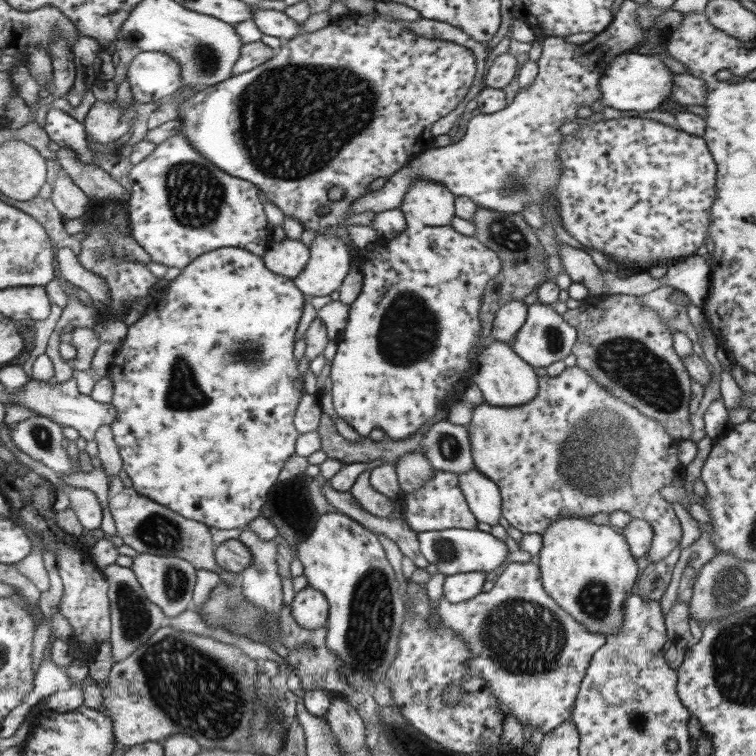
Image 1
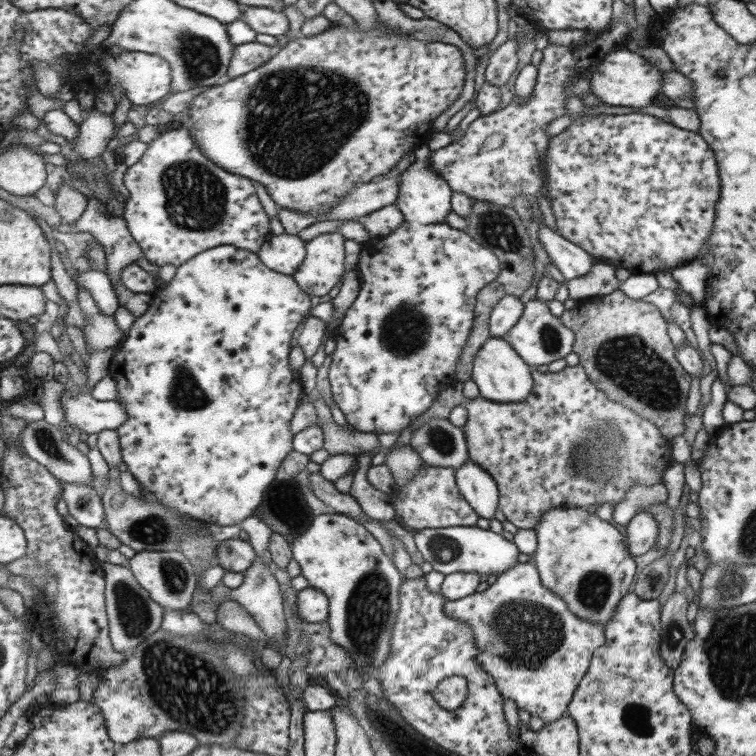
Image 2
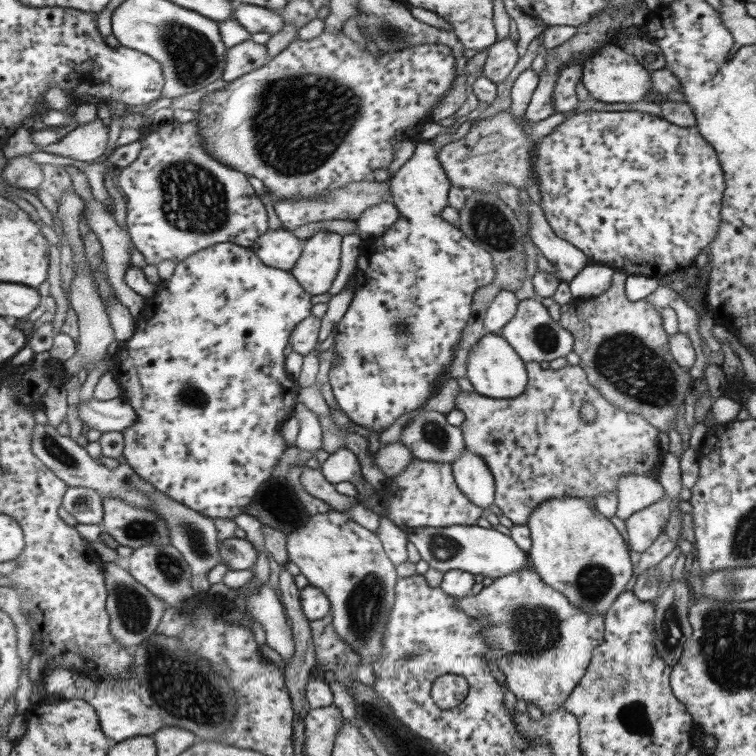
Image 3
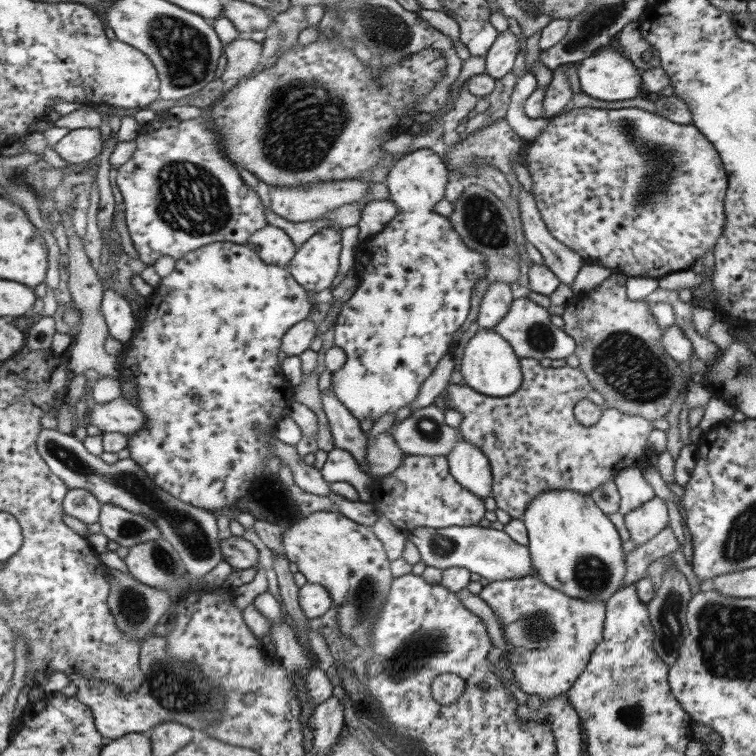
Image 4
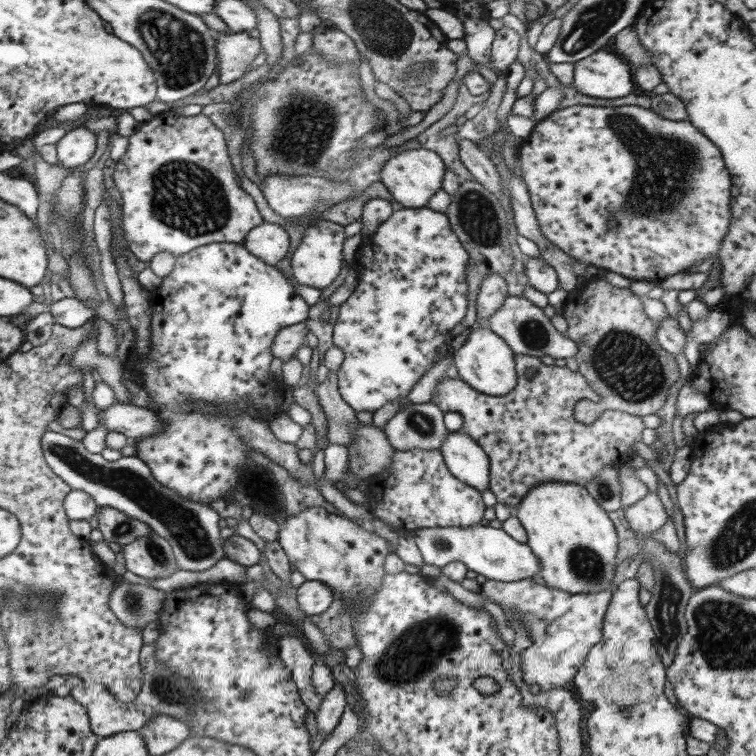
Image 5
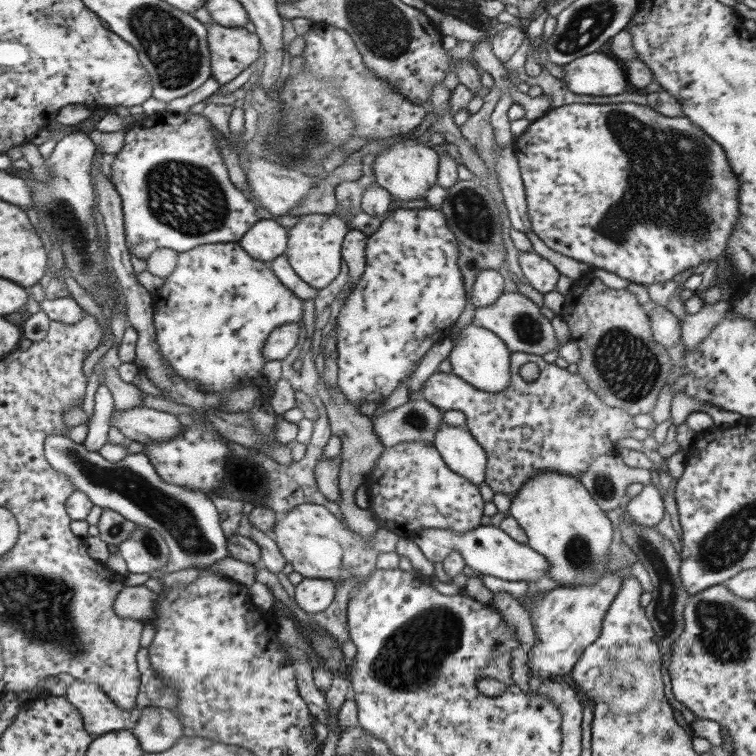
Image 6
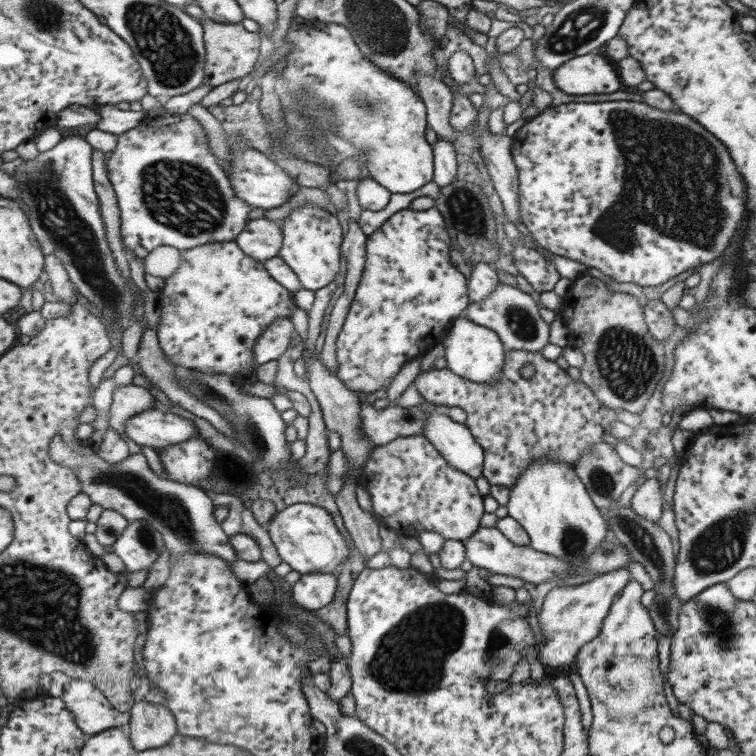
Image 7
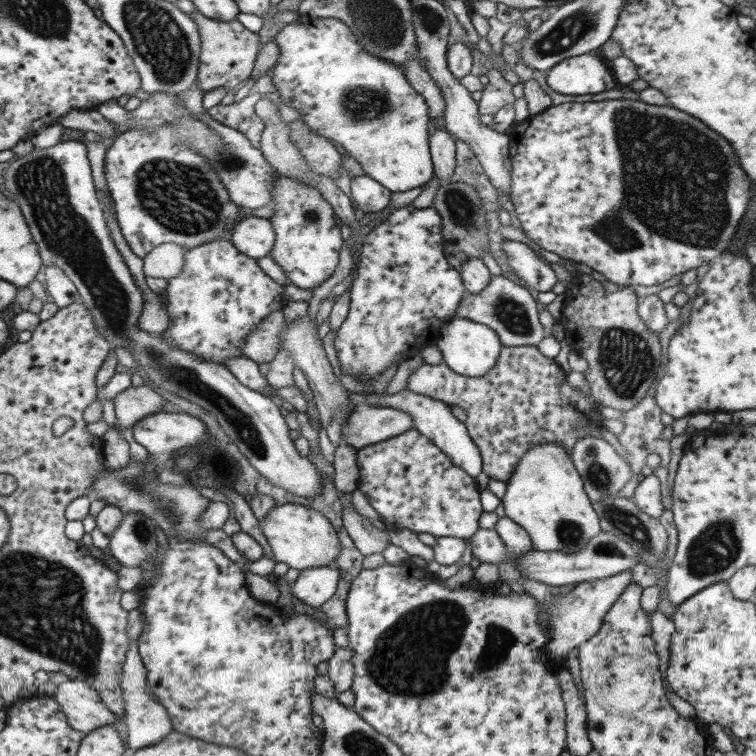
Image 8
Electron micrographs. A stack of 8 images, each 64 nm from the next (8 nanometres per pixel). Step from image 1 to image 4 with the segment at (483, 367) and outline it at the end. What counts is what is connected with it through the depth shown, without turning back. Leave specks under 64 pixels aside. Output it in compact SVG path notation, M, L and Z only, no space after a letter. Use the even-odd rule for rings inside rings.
M480 329L468 341L463 350L459 369L460 376L463 377L463 381L468 388L490 397L509 396L509 394L517 391L522 384L518 357L500 334L491 329Z

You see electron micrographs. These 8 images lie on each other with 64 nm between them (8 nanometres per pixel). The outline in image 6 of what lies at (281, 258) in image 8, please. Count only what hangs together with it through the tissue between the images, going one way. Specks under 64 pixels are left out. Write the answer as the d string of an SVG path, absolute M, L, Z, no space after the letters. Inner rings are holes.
M310 214L297 216L299 221L296 222L289 230L287 235L287 244L285 244L285 254L287 255L287 261L290 264L293 272L301 278L305 284L311 286L315 290L327 287L328 284L335 278L341 271L343 264L342 257L340 256L340 246L347 232L345 223L334 216L334 214Z

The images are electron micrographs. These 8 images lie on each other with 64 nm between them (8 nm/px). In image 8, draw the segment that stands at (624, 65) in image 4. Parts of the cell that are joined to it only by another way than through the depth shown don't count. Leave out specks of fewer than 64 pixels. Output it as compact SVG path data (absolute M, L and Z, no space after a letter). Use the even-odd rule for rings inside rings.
M590 53L557 62L547 70L545 81L548 92L569 96L597 94L617 86L606 60Z

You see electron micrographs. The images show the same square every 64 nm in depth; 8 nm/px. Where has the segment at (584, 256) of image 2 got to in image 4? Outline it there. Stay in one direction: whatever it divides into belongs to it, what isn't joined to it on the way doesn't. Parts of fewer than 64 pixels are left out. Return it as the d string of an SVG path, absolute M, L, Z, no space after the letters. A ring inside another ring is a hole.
M522 188L518 198L519 218L526 242L539 251L543 264L555 274L559 282L571 286L577 271L585 264L584 260L577 252L551 236L529 192Z

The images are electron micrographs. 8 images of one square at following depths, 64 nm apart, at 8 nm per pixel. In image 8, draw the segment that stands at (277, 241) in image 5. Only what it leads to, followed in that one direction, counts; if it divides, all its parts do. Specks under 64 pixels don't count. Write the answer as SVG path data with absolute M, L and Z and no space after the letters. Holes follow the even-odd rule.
M244 217L237 220L231 230L231 234L225 237L231 241L237 251L249 258L263 258L269 254L275 233L267 219L261 217Z

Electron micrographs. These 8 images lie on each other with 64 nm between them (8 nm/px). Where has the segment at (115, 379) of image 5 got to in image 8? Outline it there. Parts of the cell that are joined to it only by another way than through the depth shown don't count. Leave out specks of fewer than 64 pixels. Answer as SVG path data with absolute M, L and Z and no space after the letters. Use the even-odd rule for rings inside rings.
M147 385L129 387L112 398L115 428L133 426L137 420L151 413L165 411L165 399Z

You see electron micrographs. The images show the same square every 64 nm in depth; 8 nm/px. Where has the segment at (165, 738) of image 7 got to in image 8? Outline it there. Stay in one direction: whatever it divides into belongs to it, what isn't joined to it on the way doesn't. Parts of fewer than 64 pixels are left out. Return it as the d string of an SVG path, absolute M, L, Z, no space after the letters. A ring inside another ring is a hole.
M136 639L128 645L127 652L125 652L123 672L121 672L121 680L119 680L119 689L121 689L121 695L123 695L121 699L123 699L124 722L125 726L127 726L126 746L129 751L157 744L159 740L163 739L163 736L167 736L169 732L173 731L171 719L169 719L165 707L149 698L145 675L146 670L137 652Z

